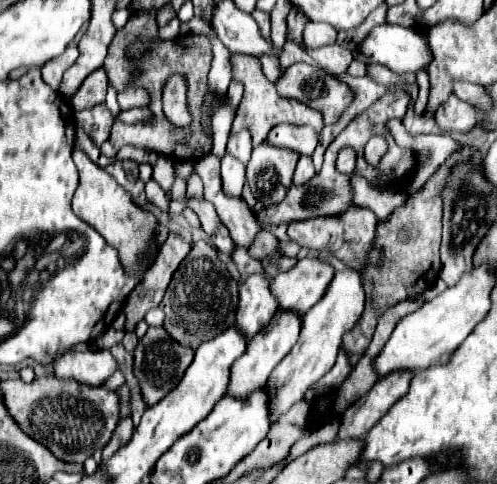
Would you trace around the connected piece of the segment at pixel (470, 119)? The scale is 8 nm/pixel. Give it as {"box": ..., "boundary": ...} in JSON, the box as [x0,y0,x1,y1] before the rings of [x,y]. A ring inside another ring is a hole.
{"box":[435,94,479,132],"boundary":[[[455,94],[435,112],[435,122],[443,132],[469,132],[475,128],[475,120],[479,120],[477,108],[459,100]]]}

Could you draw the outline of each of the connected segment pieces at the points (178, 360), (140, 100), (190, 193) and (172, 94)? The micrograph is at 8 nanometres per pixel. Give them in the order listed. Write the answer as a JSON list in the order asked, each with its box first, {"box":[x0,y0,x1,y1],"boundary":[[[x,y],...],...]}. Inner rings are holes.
[{"box":[133,326,195,406],"boundary":[[[151,326],[147,334],[139,338],[137,348],[133,352],[133,376],[139,382],[139,388],[141,388],[141,394],[147,406],[153,406],[159,400],[163,400],[179,384],[187,366],[193,362],[193,354],[195,352],[191,348],[183,348],[181,344],[175,344],[175,340],[167,336],[165,328]]]},{"box":[117,88,149,110],"boundary":[[[127,88],[117,96],[117,100],[119,100],[121,110],[149,106],[149,96],[147,96],[147,90],[143,90],[143,88]]]},{"box":[187,172,203,198],"boundary":[[[195,172],[187,182],[187,198],[203,198],[203,184]]]},{"box":[163,76,191,126],"boundary":[[[169,76],[163,88],[163,112],[175,126],[191,124],[191,110],[187,100],[187,80],[185,76]]]}]

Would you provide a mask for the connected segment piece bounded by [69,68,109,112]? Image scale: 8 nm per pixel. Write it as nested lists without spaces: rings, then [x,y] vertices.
[[[99,68],[91,73],[91,76],[85,78],[85,82],[77,90],[77,94],[69,100],[69,104],[73,106],[75,112],[85,110],[85,108],[93,108],[97,104],[103,104],[108,86],[106,71],[104,68]]]

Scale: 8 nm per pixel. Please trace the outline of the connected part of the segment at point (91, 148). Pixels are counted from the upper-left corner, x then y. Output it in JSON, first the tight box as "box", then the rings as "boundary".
{"box":[75,132,109,166],"boundary":[[[77,132],[77,140],[75,140],[75,148],[79,148],[79,150],[83,150],[95,164],[99,164],[99,166],[107,166],[109,164],[109,158],[105,158],[103,154],[101,154],[101,150],[93,144],[93,140],[85,134],[85,132]]]}

